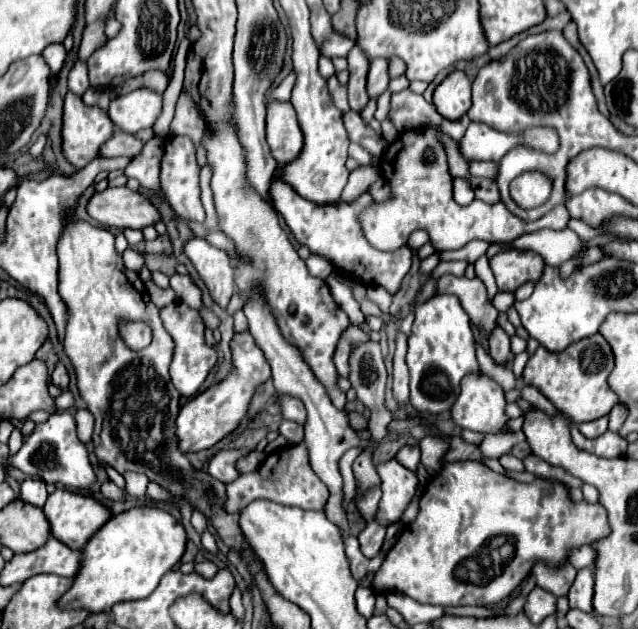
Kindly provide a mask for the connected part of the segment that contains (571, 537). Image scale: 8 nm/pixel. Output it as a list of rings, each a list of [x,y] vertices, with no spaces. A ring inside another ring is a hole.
[[[458,460],[444,466],[428,484],[418,502],[418,516],[406,532],[402,532],[396,544],[388,550],[384,564],[374,576],[374,588],[378,592],[398,592],[414,598],[420,604],[444,604],[444,606],[494,606],[508,598],[532,572],[536,562],[544,562],[550,568],[568,564],[568,554],[580,546],[598,542],[610,534],[606,510],[600,502],[590,504],[586,500],[574,502],[568,486],[544,478],[534,482],[516,482],[504,474],[490,470],[474,460]],[[504,536],[512,542],[510,556],[490,554],[494,550],[494,538]]]

